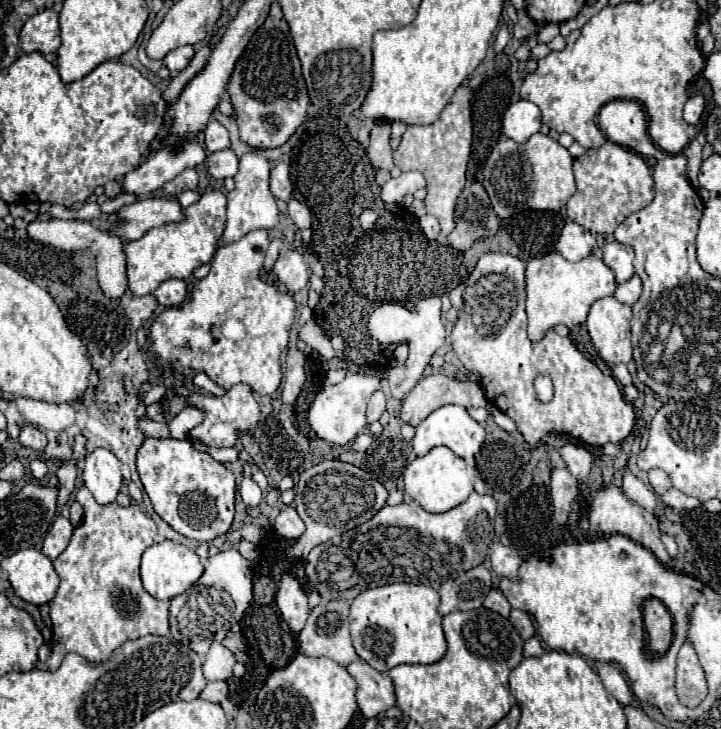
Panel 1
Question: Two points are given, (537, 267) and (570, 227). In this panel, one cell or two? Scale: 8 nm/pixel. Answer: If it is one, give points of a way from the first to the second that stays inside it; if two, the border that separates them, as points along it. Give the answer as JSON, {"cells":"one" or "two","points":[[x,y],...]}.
{"cells":"two","points":[[554,251],[559,252],[563,258],[571,262],[578,262],[594,252]]}

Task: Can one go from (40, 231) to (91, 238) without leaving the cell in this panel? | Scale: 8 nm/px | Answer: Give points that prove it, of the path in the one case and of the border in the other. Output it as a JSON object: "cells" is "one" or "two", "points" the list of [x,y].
{"cells":"one","points":[[86,241]]}

